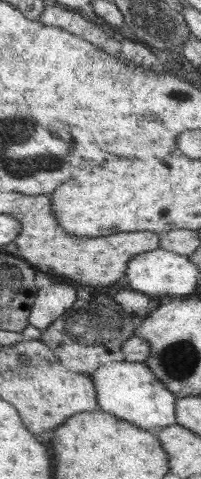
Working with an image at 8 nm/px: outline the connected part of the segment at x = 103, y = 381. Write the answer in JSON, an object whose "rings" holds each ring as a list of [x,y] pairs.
{"rings":[[[109,362],[100,366],[91,379],[95,384],[97,405],[105,413],[150,432],[177,424],[175,401],[178,397],[155,378],[145,362]]]}

